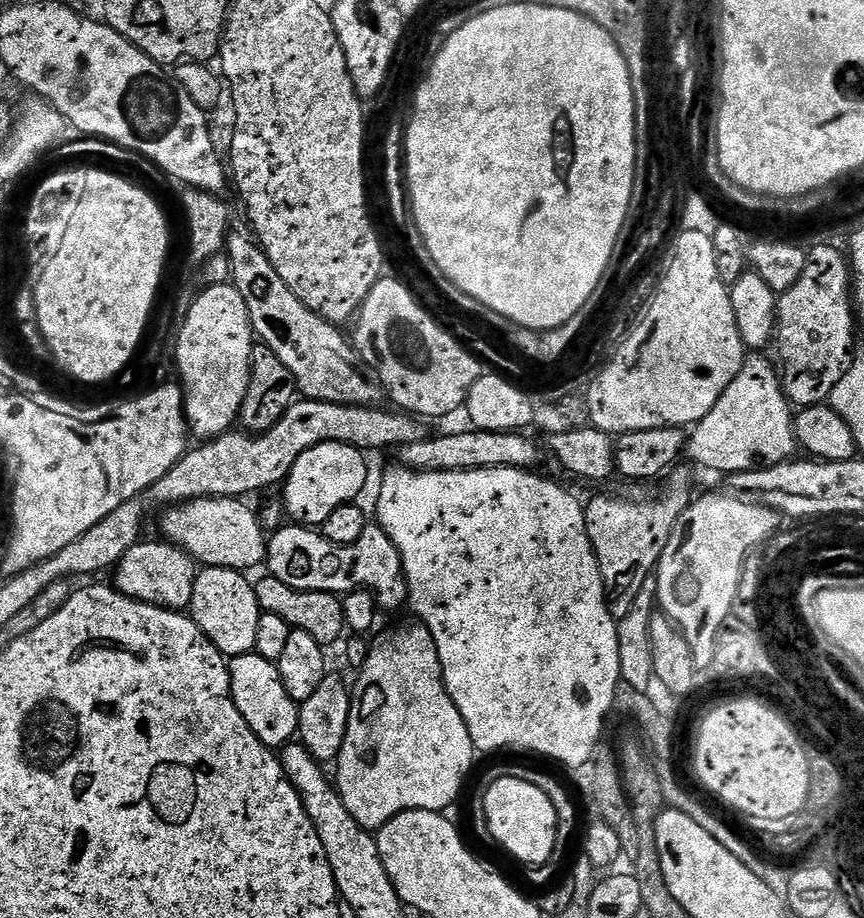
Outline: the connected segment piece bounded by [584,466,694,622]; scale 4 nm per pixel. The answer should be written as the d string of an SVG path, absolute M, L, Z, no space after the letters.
M684 466L677 467L667 480L669 492L661 500L615 500L612 496L596 496L587 501L584 509L586 530L598 558L604 593L608 595L608 609L617 622L636 607L636 595L657 571L662 550L666 550L666 542L670 542L678 518L694 499L692 476Z

